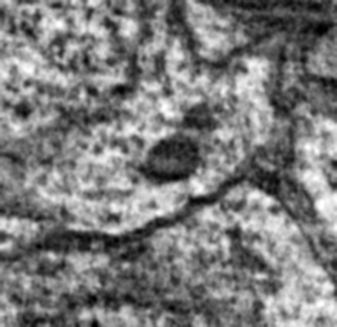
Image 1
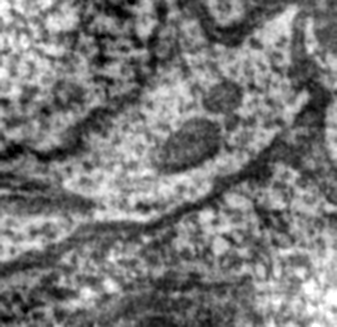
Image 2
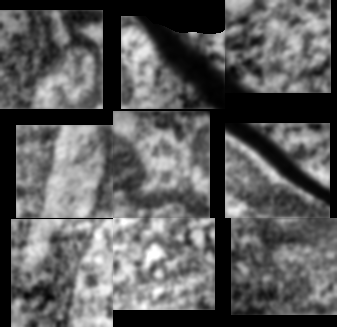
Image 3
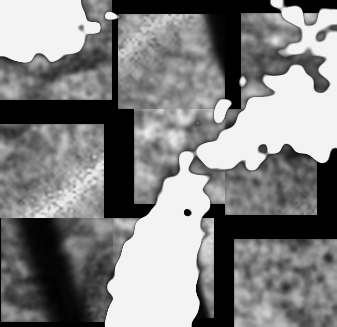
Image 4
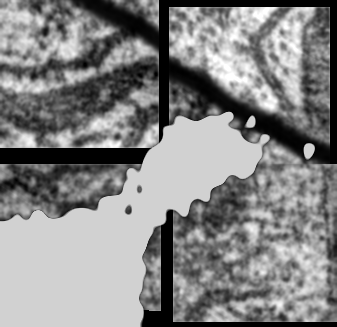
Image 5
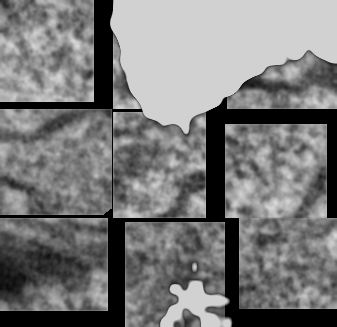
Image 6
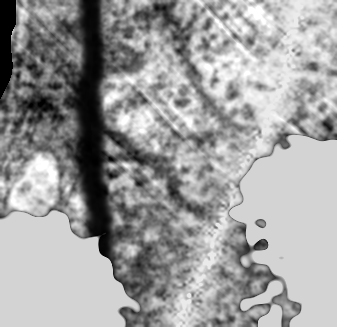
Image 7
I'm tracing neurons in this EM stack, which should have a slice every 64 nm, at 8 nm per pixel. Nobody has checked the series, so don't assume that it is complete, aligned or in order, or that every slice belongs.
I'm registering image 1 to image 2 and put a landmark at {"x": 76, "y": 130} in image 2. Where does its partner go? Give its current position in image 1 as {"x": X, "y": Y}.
{"x": 54, "y": 137}

